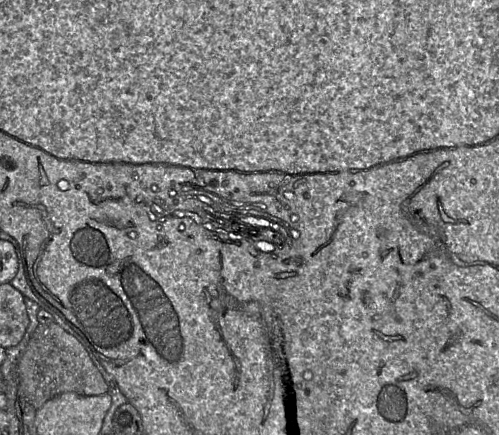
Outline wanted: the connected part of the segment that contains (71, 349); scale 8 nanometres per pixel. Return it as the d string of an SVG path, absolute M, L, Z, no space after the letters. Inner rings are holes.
M55 322L38 324L17 364L21 395L36 410L48 400L66 392L81 396L107 393L108 385L91 361L85 348Z

